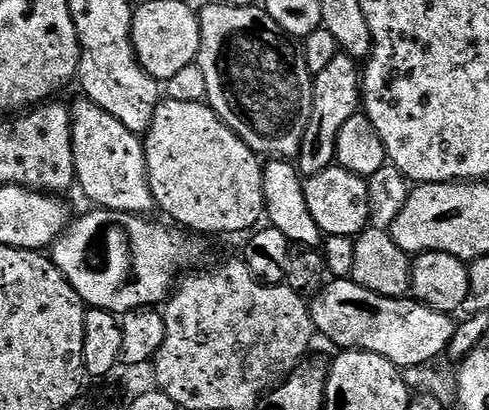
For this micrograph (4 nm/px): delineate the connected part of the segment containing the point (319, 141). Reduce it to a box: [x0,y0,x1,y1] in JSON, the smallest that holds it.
[297,50,361,178]

